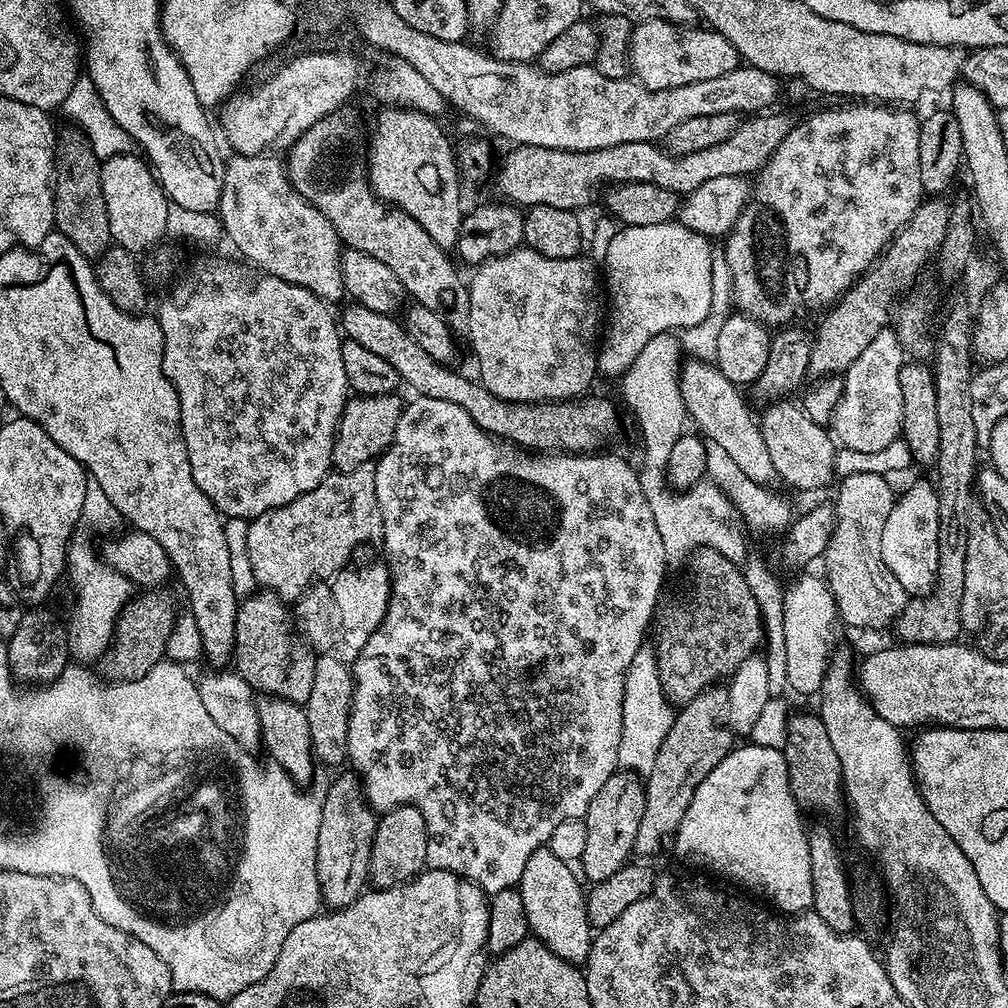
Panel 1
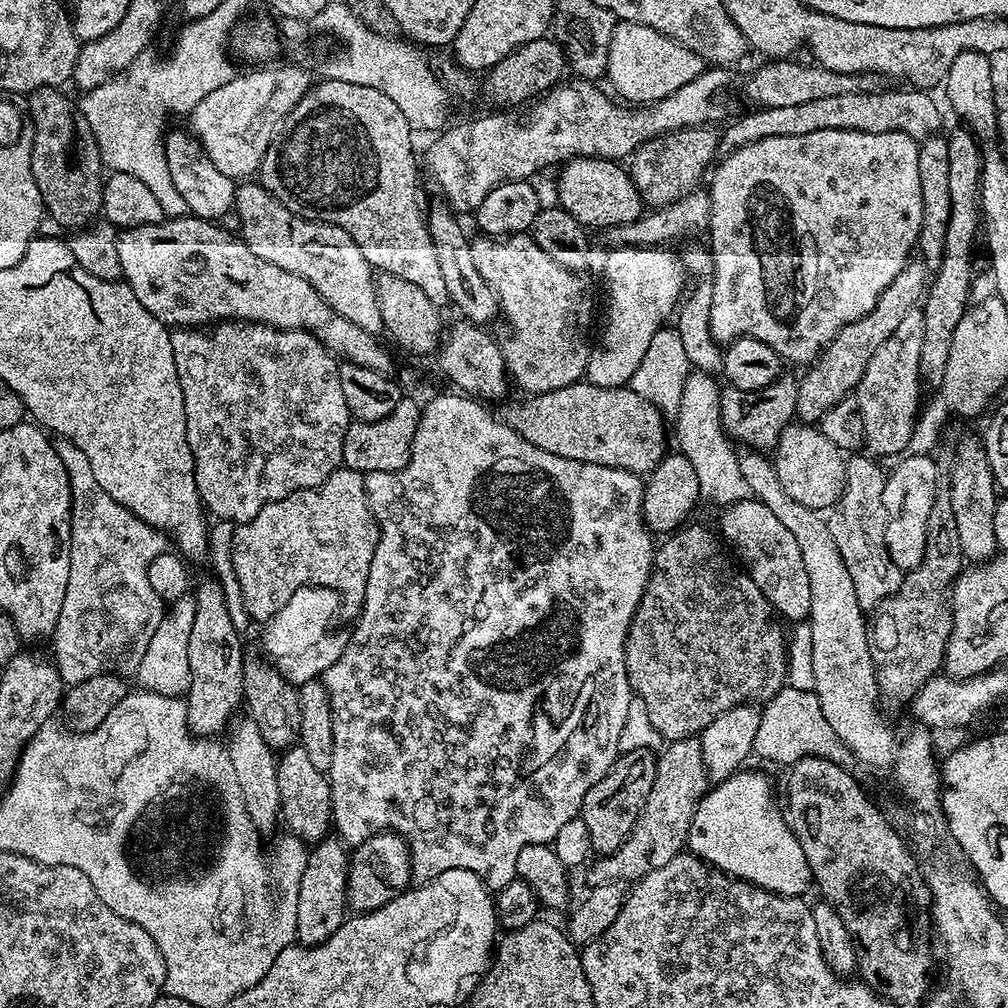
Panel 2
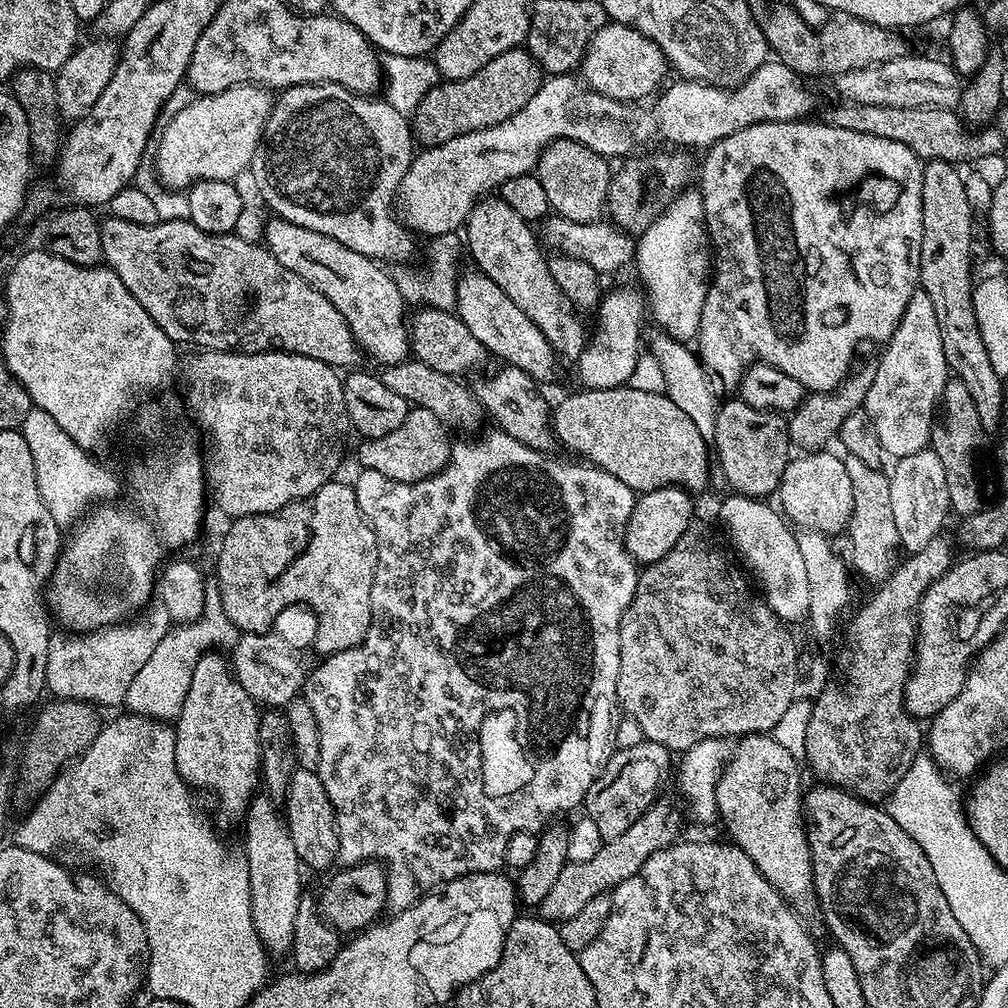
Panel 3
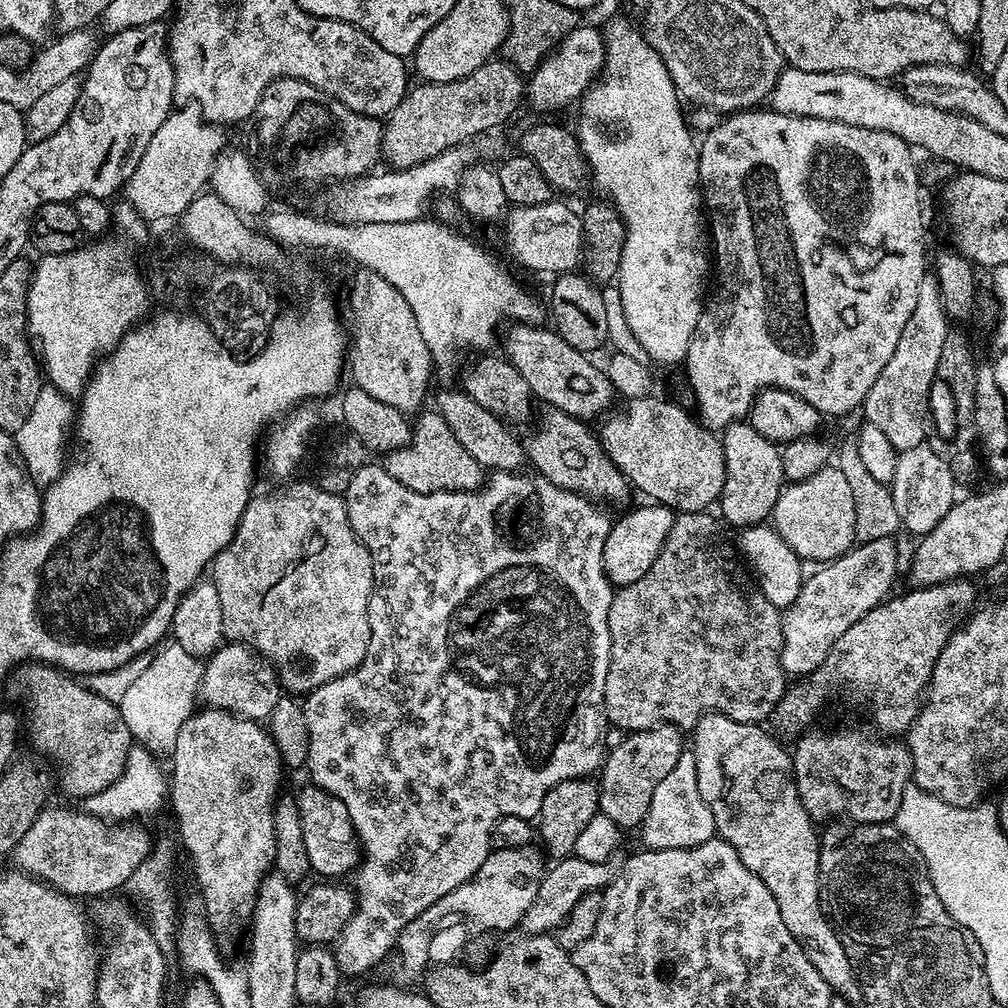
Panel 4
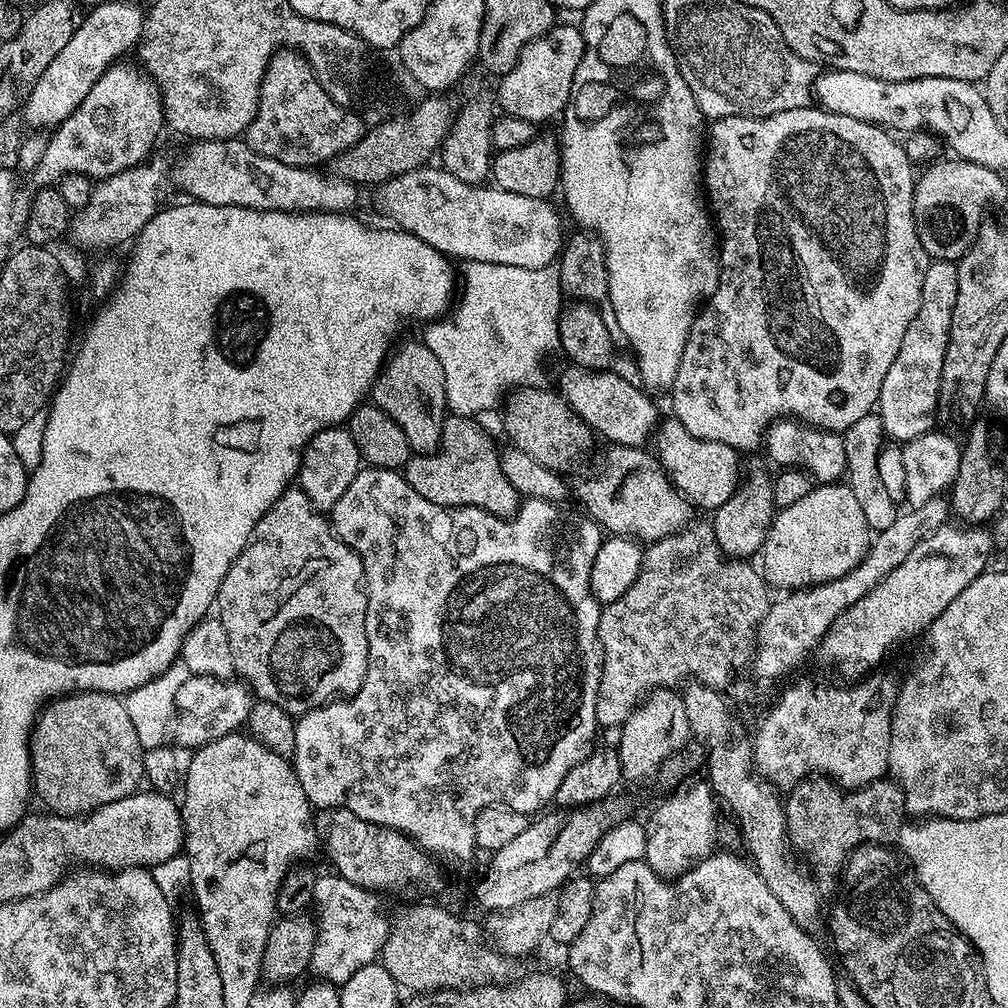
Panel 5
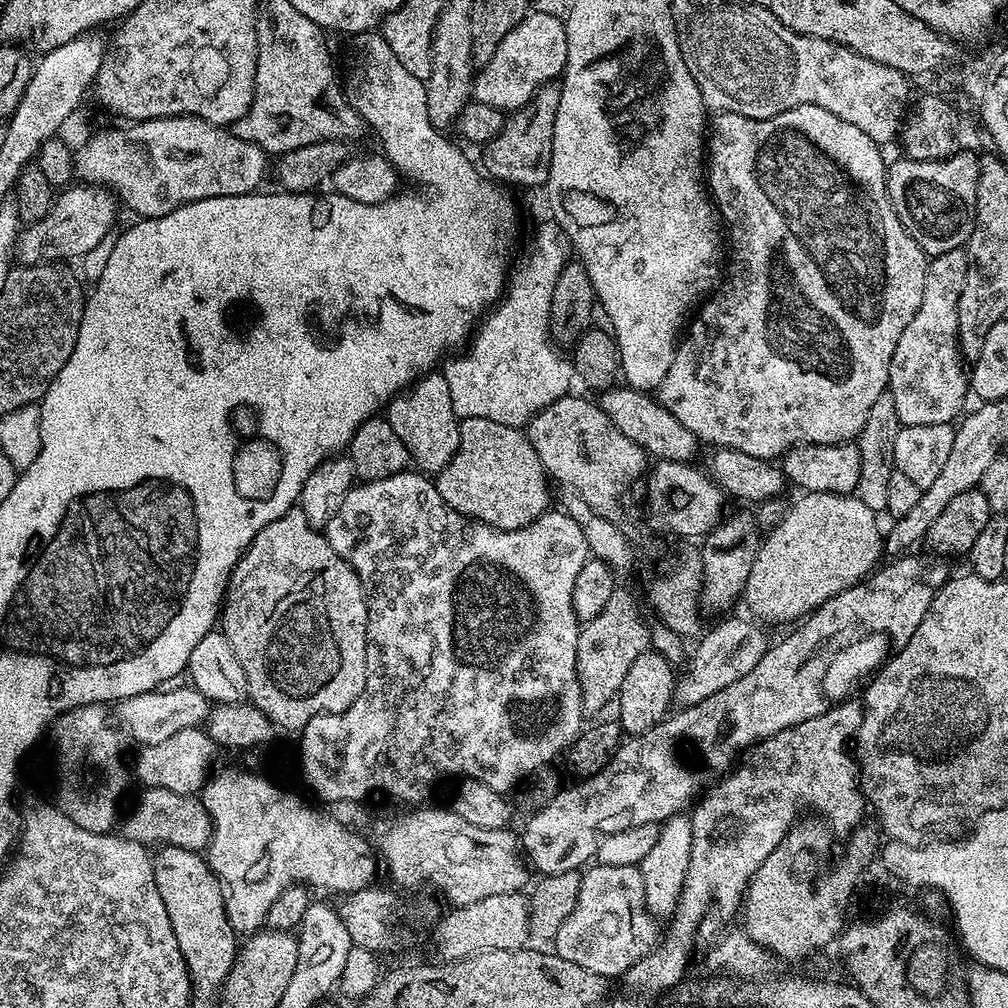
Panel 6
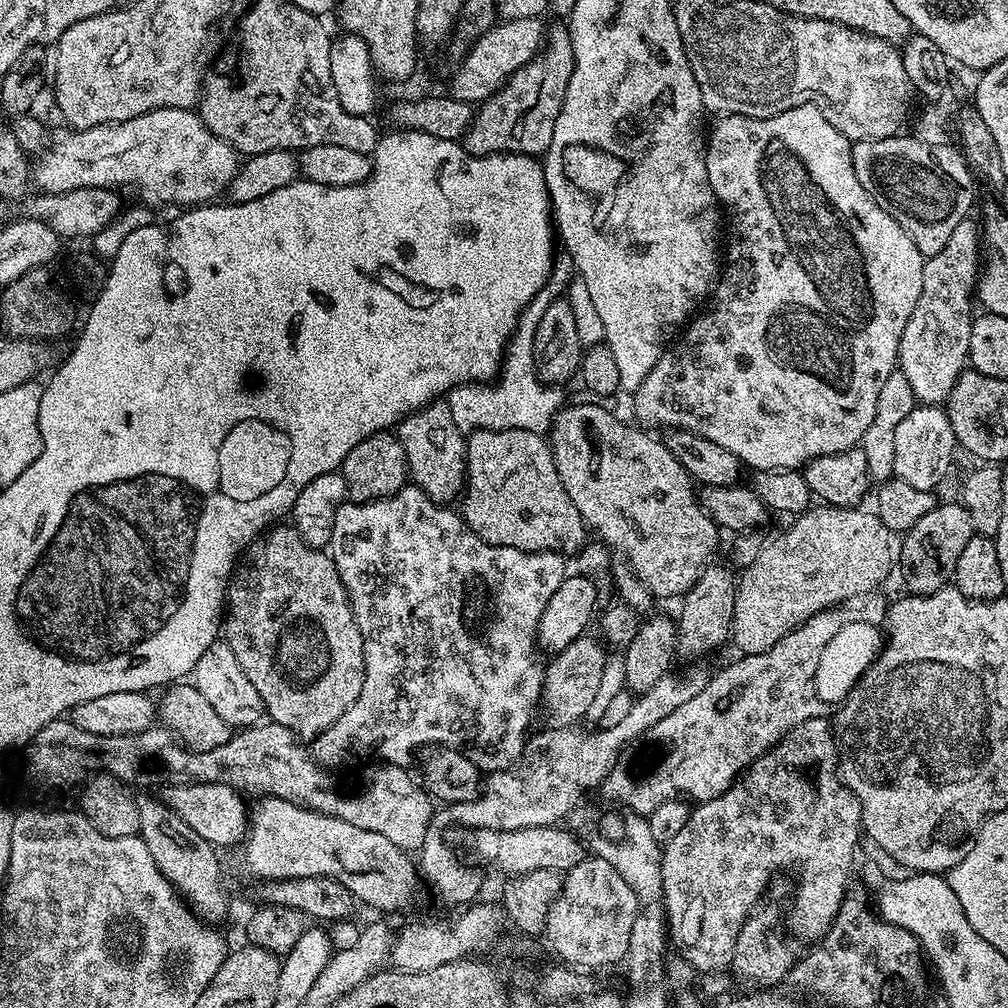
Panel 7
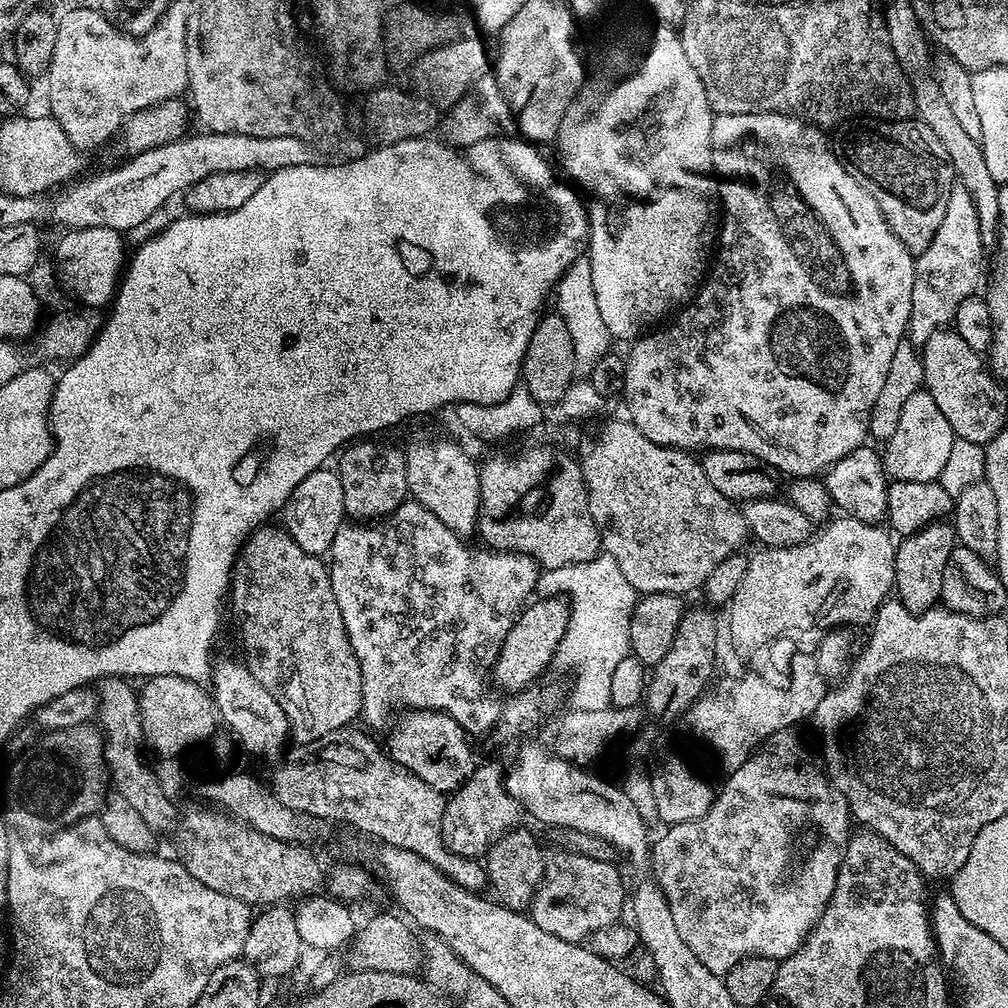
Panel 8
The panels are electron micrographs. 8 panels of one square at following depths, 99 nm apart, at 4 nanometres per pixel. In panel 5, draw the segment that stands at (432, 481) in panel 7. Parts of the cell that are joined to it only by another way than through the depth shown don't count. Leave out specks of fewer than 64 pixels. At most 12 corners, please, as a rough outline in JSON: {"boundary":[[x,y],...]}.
{"boundary":[[419,339],[389,355],[371,403],[413,453],[440,447],[441,363]]}

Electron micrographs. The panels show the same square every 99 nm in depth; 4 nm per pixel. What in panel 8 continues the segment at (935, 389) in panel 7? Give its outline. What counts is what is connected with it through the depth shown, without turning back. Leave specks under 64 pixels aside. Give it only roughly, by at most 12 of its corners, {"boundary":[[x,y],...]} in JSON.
{"boundary":[[953,203],[916,277],[910,336],[927,345],[985,287],[976,205]]}

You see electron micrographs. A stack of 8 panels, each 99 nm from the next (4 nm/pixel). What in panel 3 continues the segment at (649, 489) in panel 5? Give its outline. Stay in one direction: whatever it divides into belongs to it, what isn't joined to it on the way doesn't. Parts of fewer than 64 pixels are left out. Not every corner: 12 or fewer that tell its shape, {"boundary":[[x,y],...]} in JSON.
{"boundary":[[513,364],[470,389],[499,431],[535,452],[554,435],[541,385]]}

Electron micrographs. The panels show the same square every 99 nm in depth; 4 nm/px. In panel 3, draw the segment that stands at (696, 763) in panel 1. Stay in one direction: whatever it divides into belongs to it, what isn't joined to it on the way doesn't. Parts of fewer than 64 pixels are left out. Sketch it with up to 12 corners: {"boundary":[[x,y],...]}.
{"boundary":[[657,799],[586,862],[568,862],[538,905],[558,924],[677,843],[679,810]]}

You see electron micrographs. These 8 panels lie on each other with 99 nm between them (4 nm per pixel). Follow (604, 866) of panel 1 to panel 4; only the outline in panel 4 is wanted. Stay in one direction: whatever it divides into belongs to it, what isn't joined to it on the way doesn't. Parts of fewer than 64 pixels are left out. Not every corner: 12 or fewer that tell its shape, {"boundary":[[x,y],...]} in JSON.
{"boundary":[[674,724],[625,735],[603,757],[599,811],[639,829],[686,752]]}

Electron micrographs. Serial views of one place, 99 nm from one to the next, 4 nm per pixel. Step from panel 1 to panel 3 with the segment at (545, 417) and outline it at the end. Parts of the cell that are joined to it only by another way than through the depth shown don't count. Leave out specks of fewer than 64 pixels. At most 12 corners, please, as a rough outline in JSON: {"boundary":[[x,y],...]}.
{"boundary":[[590,388],[554,435],[639,494],[708,484],[710,444],[664,392]]}

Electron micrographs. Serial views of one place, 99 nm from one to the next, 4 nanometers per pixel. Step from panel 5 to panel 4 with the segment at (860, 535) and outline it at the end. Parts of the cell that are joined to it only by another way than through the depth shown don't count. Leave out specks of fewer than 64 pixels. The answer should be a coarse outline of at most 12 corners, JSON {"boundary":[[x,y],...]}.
{"boundary":[[838,466],[789,483],[770,524],[801,561],[857,543]]}

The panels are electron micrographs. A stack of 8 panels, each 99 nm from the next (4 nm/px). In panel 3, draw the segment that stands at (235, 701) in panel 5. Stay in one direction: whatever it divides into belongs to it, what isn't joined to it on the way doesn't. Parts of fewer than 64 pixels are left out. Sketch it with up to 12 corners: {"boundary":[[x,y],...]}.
{"boundary":[[283,608],[230,649],[232,675],[260,706],[301,695],[316,615]]}

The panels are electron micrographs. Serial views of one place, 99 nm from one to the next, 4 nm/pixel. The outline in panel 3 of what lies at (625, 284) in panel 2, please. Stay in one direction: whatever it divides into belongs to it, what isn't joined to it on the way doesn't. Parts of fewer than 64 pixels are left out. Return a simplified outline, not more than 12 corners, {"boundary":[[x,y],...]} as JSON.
{"boundary":[[603,293],[574,368],[585,389],[627,385],[642,352],[645,297]]}

